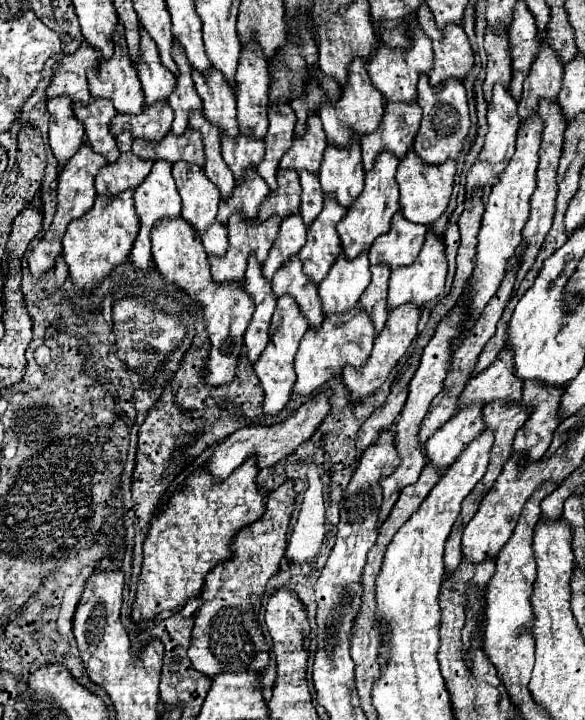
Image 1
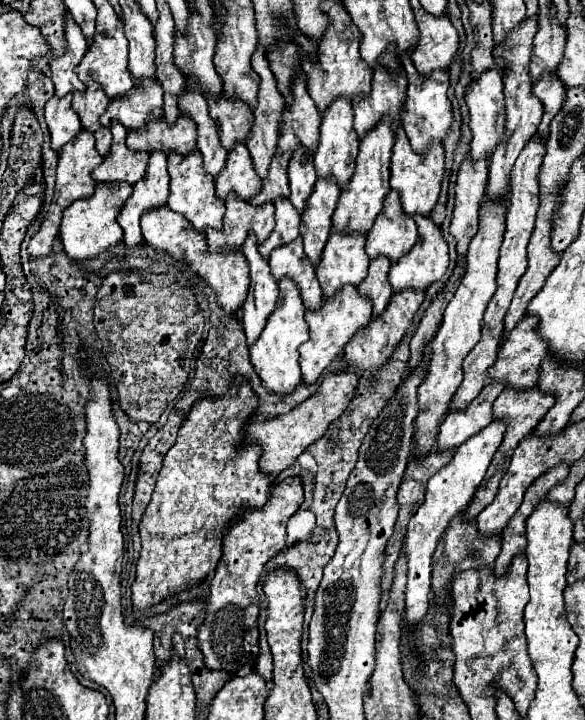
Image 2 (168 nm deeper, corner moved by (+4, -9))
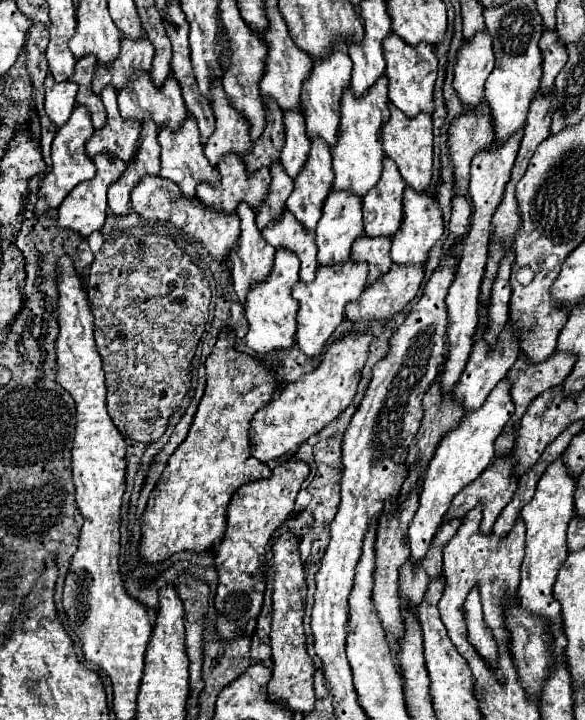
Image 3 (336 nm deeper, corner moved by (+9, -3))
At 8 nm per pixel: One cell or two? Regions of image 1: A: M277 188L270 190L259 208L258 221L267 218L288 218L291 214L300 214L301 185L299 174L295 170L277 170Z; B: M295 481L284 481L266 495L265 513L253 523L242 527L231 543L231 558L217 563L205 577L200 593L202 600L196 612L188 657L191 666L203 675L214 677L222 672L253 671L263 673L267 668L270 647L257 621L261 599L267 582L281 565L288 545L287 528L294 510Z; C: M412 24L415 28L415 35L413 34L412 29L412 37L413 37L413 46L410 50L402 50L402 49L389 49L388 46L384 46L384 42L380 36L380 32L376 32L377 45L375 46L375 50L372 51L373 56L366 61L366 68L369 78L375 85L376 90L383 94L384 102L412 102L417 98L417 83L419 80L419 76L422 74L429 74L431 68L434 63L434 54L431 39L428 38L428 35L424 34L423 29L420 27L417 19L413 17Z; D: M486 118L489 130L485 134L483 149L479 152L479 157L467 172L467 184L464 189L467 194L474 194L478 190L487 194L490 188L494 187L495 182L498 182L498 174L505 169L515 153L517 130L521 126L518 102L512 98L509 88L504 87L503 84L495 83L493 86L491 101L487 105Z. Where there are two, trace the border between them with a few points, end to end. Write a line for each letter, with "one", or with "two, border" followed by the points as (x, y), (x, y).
A: one
B: one
C: one
D: one

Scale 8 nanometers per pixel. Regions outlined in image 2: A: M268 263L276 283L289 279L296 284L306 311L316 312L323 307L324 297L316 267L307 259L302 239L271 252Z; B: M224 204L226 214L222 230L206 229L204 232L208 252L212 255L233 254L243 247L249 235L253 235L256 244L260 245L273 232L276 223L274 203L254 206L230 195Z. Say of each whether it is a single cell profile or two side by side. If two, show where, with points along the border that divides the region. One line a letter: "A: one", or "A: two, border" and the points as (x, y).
A: one
B: one

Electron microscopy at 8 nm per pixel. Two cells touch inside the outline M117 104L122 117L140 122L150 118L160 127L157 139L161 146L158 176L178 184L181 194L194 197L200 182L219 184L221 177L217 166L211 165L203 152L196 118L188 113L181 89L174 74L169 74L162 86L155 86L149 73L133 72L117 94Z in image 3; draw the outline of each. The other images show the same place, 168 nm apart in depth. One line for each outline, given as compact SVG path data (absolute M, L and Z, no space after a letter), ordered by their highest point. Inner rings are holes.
M138 70L133 72L126 84L117 94L117 104L122 117L135 119L140 122L150 118L158 127L167 127L177 130L186 118L188 111L182 99L181 89L174 74L169 74L162 86L155 86L149 73Z
M187 114L177 130L161 127L157 135L161 146L160 171L158 176L166 178L178 184L181 194L186 197L194 197L200 182L208 182L211 185L219 184L221 177L217 166L211 165L203 152L199 128L196 118Z

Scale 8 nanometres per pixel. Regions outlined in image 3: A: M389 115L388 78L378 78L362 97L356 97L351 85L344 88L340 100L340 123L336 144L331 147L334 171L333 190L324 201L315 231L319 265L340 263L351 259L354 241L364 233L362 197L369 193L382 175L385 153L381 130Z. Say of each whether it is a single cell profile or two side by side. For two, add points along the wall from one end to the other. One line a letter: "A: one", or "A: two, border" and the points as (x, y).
A: two, border (333, 189), (352, 189), (361, 197)

